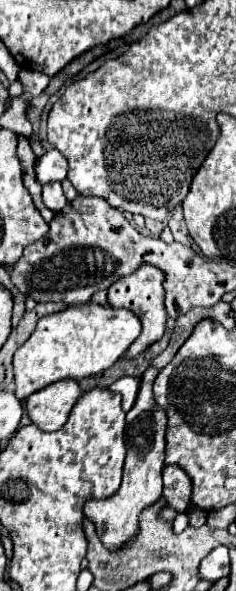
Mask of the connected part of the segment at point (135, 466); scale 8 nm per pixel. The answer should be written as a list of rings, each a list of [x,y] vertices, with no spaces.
[[[148,367],[142,375],[142,389],[138,391],[138,401],[134,409],[126,413],[126,463],[124,463],[124,479],[114,497],[106,497],[102,501],[86,501],[84,515],[94,521],[102,543],[108,549],[118,549],[126,541],[130,541],[138,533],[138,515],[144,507],[156,503],[162,495],[162,469],[164,469],[164,449],[166,449],[166,413],[156,405],[152,383],[158,375],[158,369]]]

